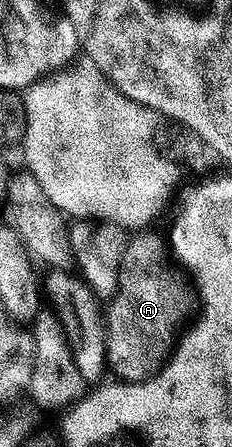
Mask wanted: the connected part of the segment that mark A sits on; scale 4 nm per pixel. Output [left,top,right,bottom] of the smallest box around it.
[105,232,183,384]

